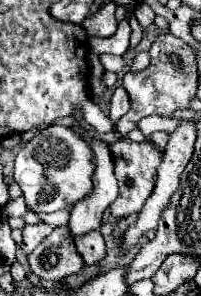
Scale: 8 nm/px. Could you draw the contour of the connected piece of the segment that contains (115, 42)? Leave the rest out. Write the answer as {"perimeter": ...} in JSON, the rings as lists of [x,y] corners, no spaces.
{"perimeter":[[[127,19],[119,21],[119,29],[113,37],[109,39],[101,39],[101,37],[93,37],[91,49],[95,53],[111,53],[111,55],[123,55],[129,47],[129,37],[131,37],[131,25]]]}

